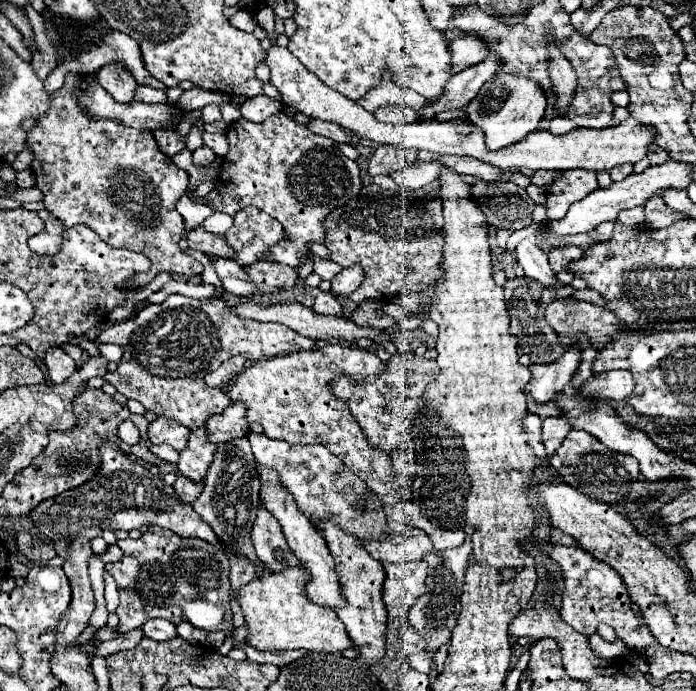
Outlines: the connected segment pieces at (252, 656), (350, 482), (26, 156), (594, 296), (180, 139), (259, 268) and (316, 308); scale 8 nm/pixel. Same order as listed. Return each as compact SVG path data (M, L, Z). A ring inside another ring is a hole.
M241 642L239 646L247 654L249 660L259 662L259 664L275 664L275 666L291 664L291 662L299 660L299 656L307 654L305 650L271 650L271 652L265 652L265 650L257 650L257 648L249 646L247 642Z
M251 432L249 436L255 460L263 466L271 466L279 472L281 484L291 490L295 496L297 506L303 510L305 516L317 526L321 518L329 518L331 522L339 524L343 530L351 532L357 540L363 538L383 538L387 534L387 522L385 522L385 512L379 500L363 488L363 482L351 474L349 468L339 464L337 456L333 456L325 446L295 446L283 440L271 440L265 434L255 434ZM359 496L369 500L365 510L357 510Z
M25 146L23 152L15 158L13 168L15 168L15 170L29 170L29 168L31 168L31 150L29 150L27 146Z
M589 288L575 292L575 294L573 294L573 298L583 300L583 302L591 302L593 306L601 306L601 308L603 308L603 306L607 306L607 302L605 302L597 292L593 292L593 290L589 290Z
M155 130L153 136L157 140L159 150L165 156L175 156L177 152L181 152L185 148L185 142L187 142L187 138L183 134L179 134L177 130Z
M267 260L245 268L245 272L255 280L257 288L261 288L263 292L281 292L285 288L291 288L297 280L297 268Z
M321 292L317 298L315 298L315 304L311 308L315 314L329 314L329 316L343 316L343 310L341 310L341 304L339 300L335 300L331 296L331 292Z

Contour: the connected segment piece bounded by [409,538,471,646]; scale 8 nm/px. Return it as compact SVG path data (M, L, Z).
M467 538L461 548L445 552L429 552L423 556L423 560L427 562L427 592L411 606L409 622L427 640L429 646L443 646L451 638L451 630L459 616L459 596L463 588L463 576L469 554L471 554L471 540Z

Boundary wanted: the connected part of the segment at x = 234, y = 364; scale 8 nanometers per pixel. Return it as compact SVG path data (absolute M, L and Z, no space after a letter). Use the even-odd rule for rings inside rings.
M235 356L227 362L223 362L215 372L209 372L205 376L205 382L213 388L223 388L223 386L229 386L237 380L237 376L245 370L245 360L243 356Z

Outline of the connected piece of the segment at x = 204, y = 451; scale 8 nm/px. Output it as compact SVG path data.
M205 428L193 430L189 436L189 444L179 458L179 472L193 482L203 482L217 448L217 444L209 442Z

